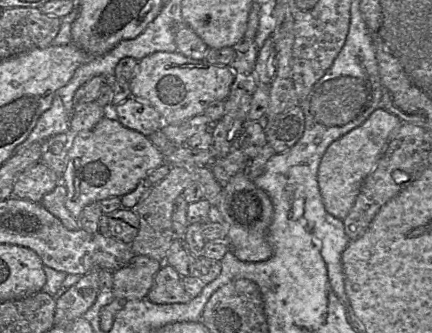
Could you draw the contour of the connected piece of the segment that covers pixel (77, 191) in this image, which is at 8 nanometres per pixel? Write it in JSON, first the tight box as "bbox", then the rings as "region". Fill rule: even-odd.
{"bbox":[61,113,165,218],"region":[[[106,113],[91,130],[72,133],[68,165],[61,176],[66,185],[65,206],[78,218],[86,205],[133,191],[150,171],[165,163],[163,153],[142,133],[122,125]]]}

